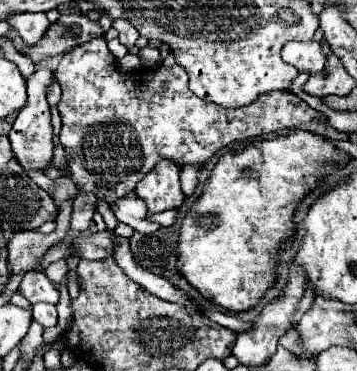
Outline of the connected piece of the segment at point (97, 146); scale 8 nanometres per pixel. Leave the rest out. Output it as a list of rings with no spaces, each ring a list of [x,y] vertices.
[[[100,37],[68,51],[56,69],[56,81],[62,87],[62,99],[58,103],[58,111],[62,115],[60,143],[66,151],[70,177],[78,193],[94,193],[108,205],[122,197],[128,197],[136,189],[138,181],[142,181],[144,175],[148,175],[162,159],[170,159],[178,167],[204,167],[218,149],[234,141],[246,141],[254,139],[256,135],[294,129],[300,123],[326,121],[324,113],[314,111],[308,103],[304,103],[290,91],[262,93],[256,101],[238,109],[226,109],[202,101],[188,89],[188,73],[180,65],[160,65],[158,69],[138,69],[138,73],[120,73],[114,55],[108,51],[106,41]]]

